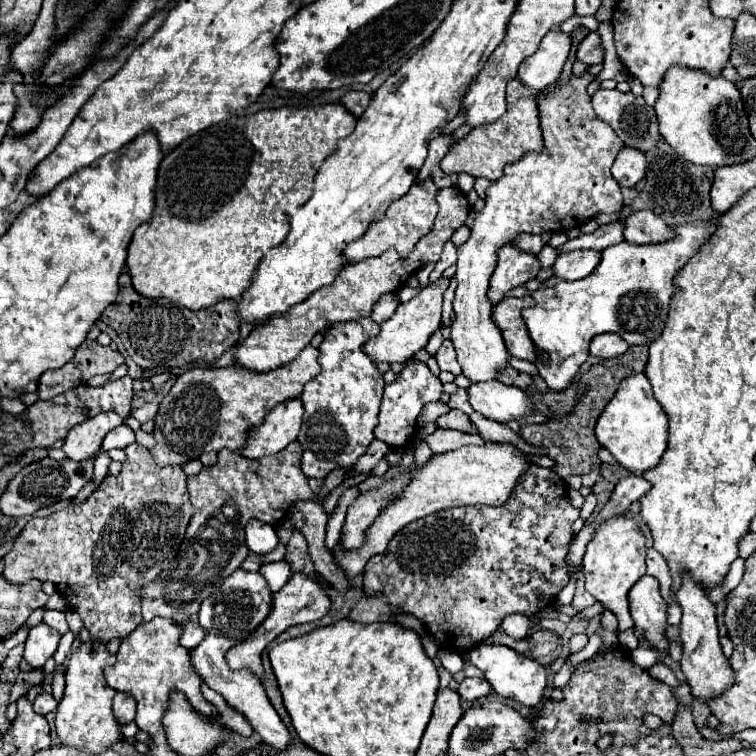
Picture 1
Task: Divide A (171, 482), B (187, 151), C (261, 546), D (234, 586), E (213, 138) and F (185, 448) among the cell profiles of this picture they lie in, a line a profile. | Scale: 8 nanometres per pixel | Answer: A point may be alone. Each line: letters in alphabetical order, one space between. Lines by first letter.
A
B E
C
D
F

